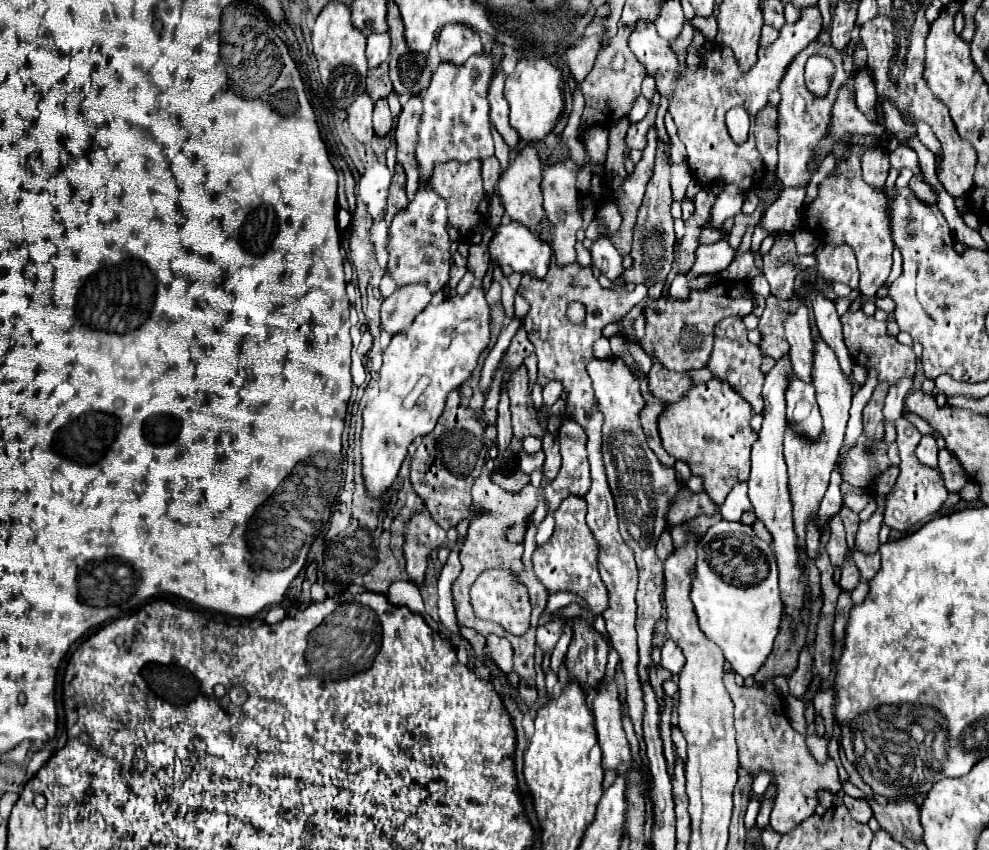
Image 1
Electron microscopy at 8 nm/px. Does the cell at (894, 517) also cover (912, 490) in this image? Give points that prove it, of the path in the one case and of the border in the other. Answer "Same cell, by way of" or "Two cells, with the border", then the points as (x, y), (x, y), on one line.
Same cell, by way of (900, 518), (907, 511), (909, 495)

